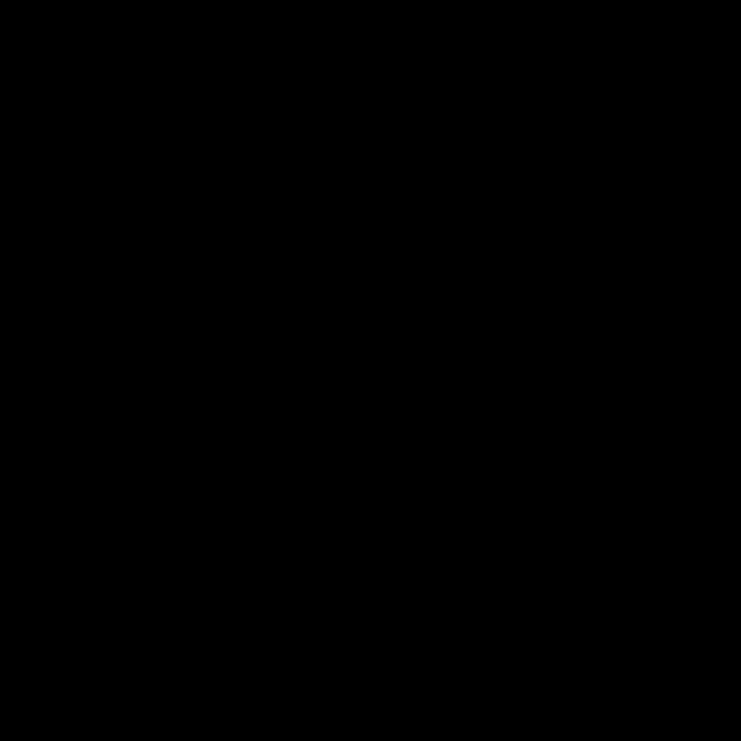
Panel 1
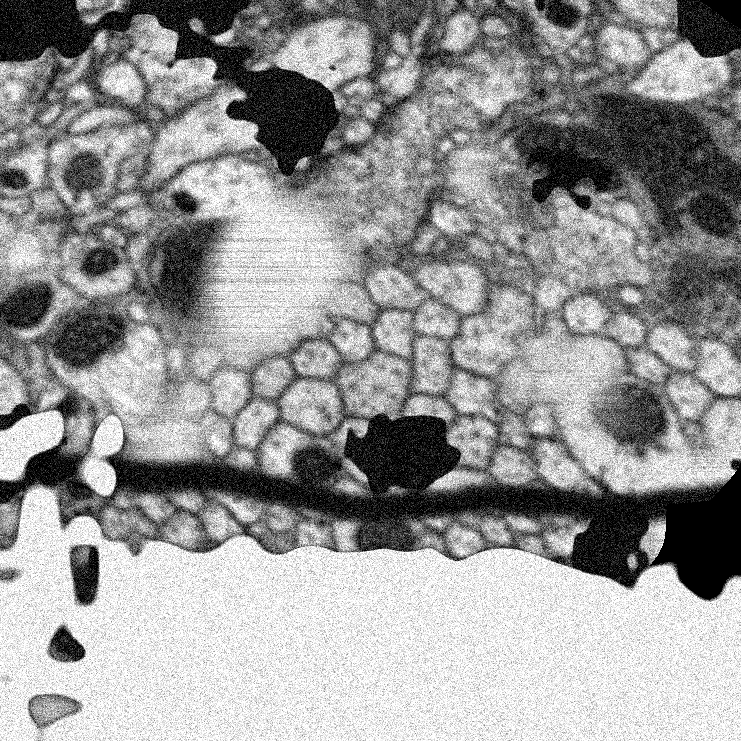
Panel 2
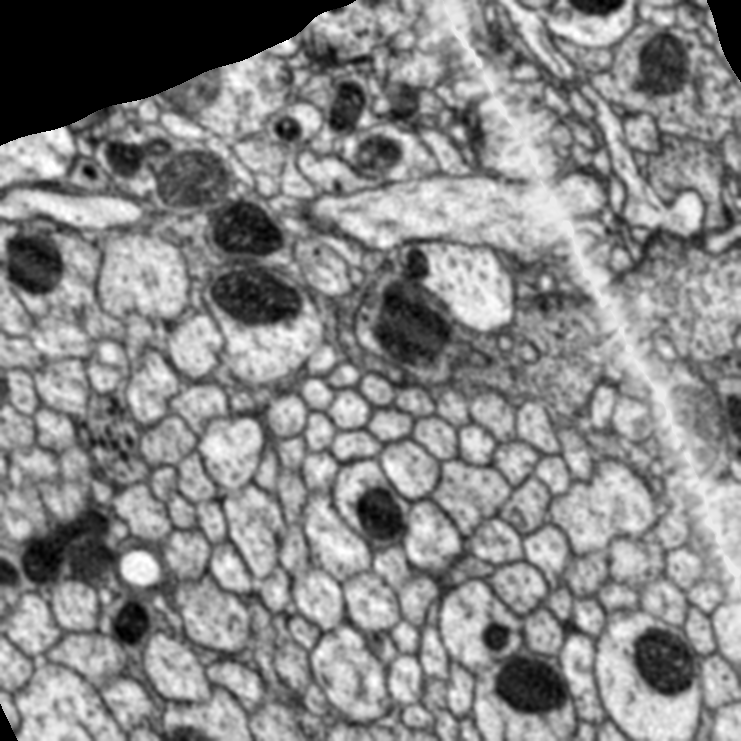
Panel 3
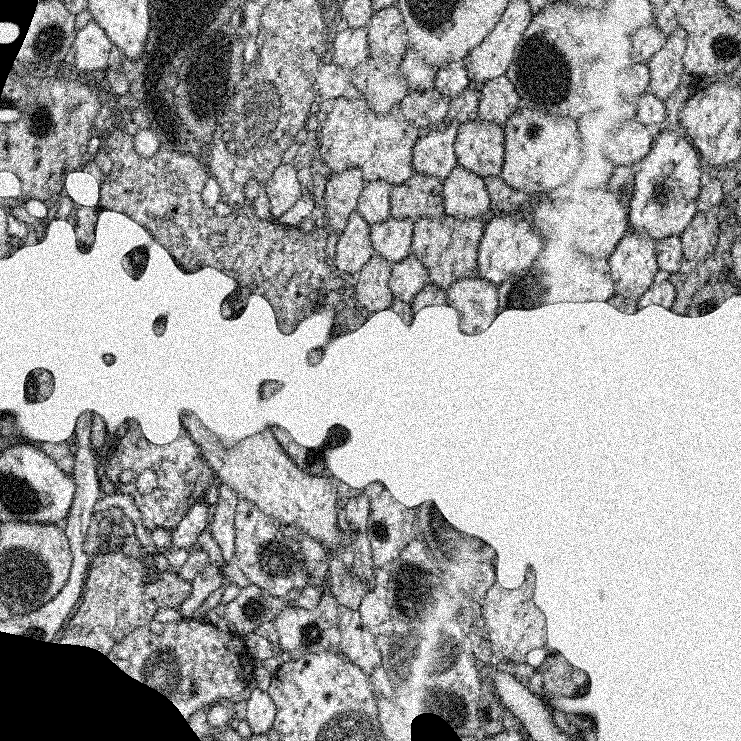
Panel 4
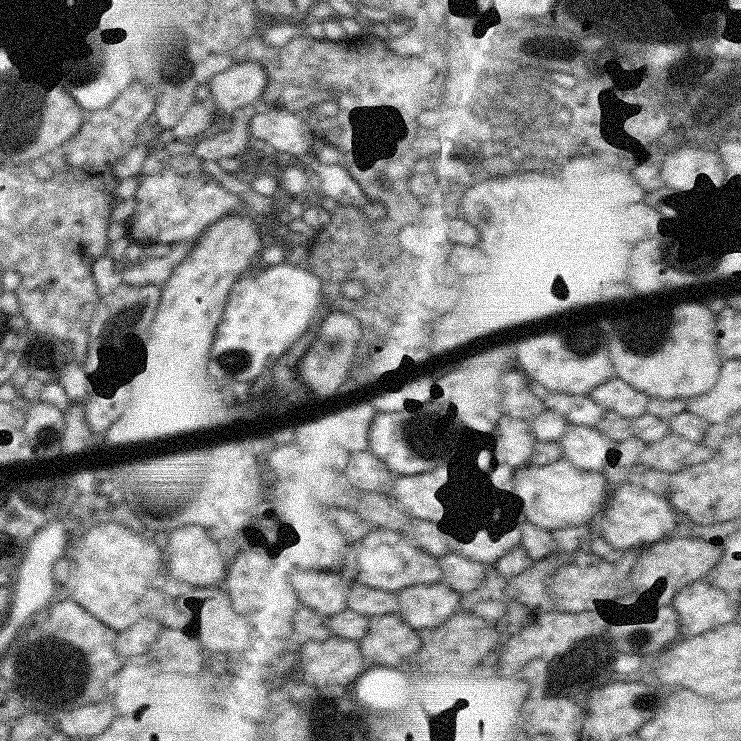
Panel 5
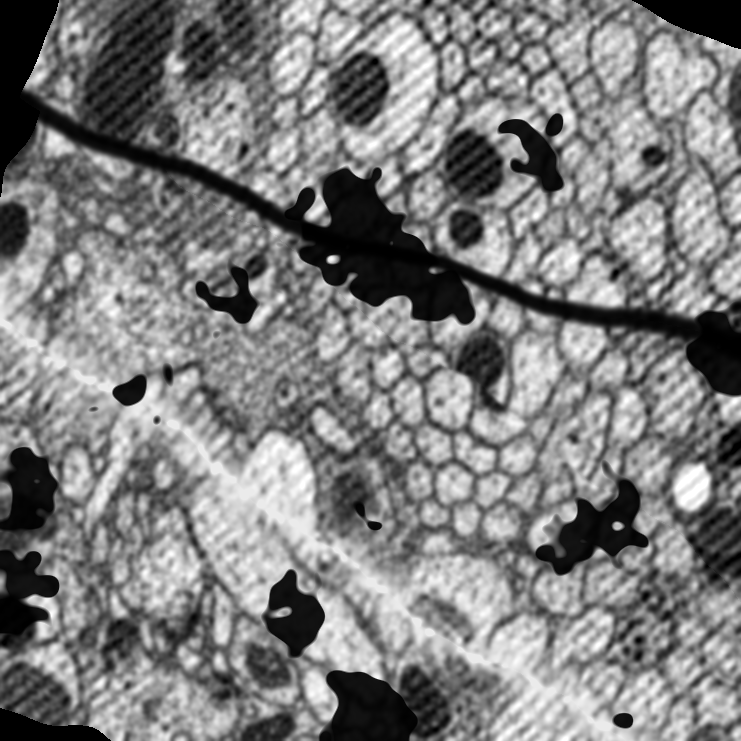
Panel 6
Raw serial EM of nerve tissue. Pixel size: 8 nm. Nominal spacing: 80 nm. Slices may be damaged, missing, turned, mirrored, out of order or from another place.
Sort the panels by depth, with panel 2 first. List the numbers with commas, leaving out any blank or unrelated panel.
2, 4, 3, 6, 5

